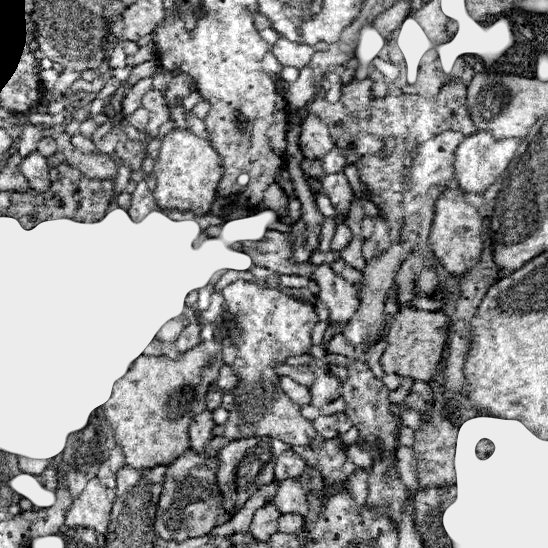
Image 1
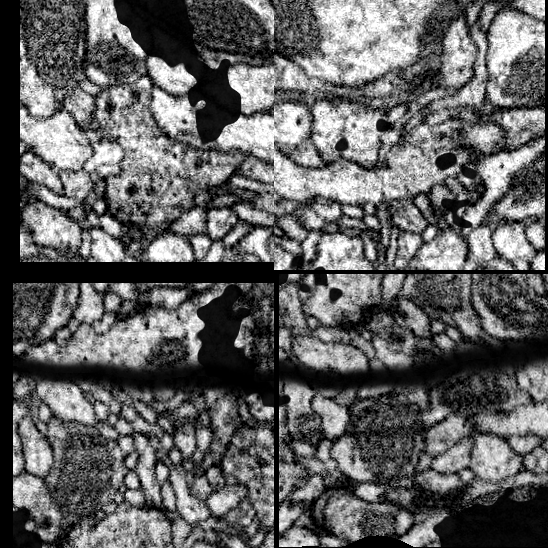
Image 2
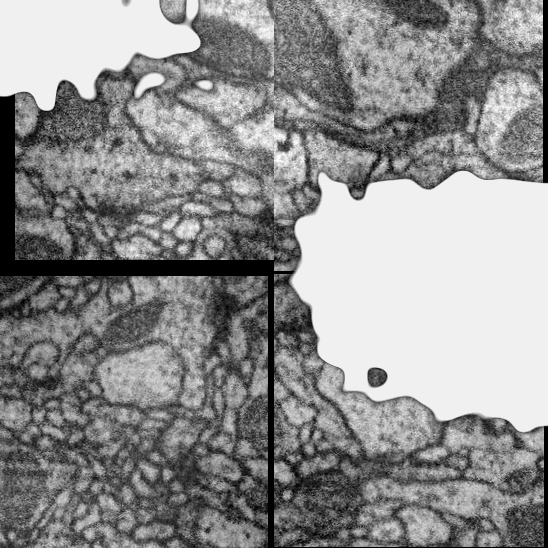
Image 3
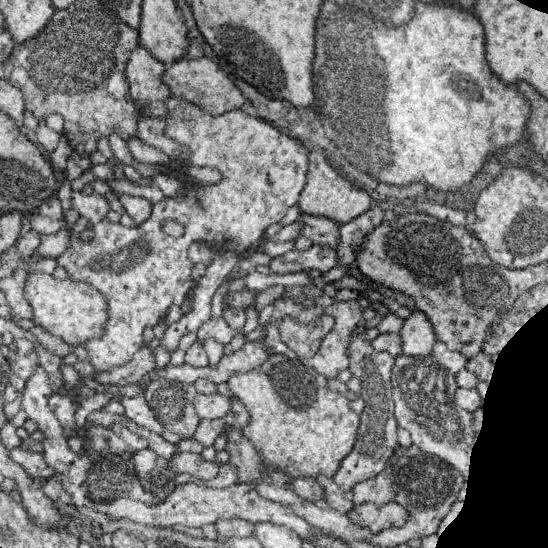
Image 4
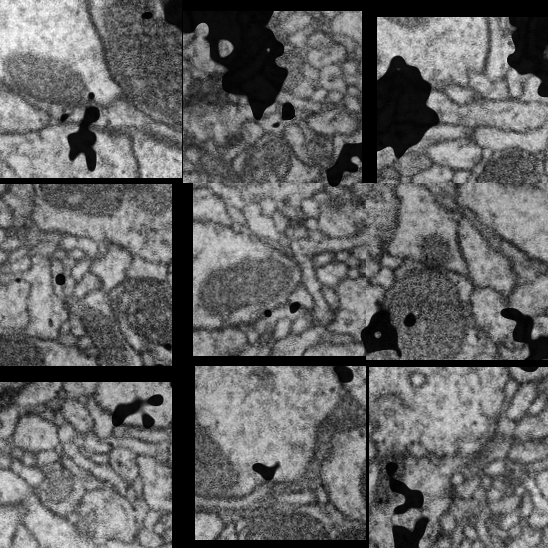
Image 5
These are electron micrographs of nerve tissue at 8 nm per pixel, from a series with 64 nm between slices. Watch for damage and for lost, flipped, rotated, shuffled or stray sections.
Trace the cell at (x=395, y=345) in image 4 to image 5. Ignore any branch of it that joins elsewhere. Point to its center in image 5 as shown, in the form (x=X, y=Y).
(x=89, y=283)

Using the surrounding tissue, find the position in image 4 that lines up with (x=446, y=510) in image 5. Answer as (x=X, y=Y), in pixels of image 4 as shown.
(x=181, y=298)

